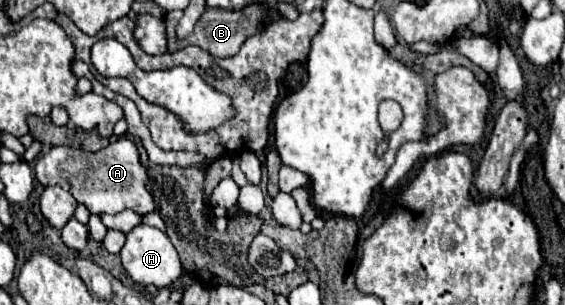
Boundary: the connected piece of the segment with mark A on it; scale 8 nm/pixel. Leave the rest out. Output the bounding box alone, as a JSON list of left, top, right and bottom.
[36,135,156,213]

